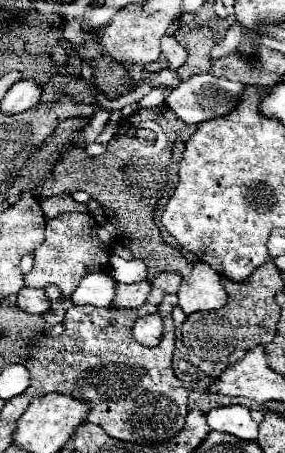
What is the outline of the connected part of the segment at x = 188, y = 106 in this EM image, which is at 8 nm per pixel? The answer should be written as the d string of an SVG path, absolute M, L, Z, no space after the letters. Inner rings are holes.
M197 74L191 76L189 80L183 80L169 96L167 96L167 106L187 124L201 124L209 118L217 118L217 116L225 116L229 114L235 106L235 102L239 100L239 94L243 92L243 84L241 82L231 82L227 78L215 78L213 74Z

